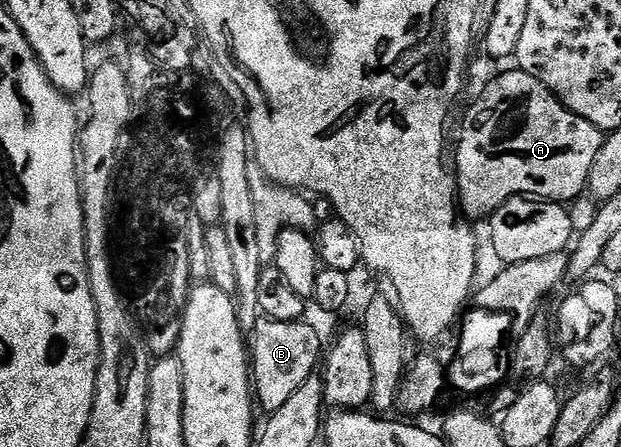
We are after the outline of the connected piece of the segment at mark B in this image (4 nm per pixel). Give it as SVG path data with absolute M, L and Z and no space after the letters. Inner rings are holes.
M260 318L250 333L250 367L254 385L254 400L271 414L282 410L287 400L317 371L322 360L320 336L316 328L304 320L278 322Z

